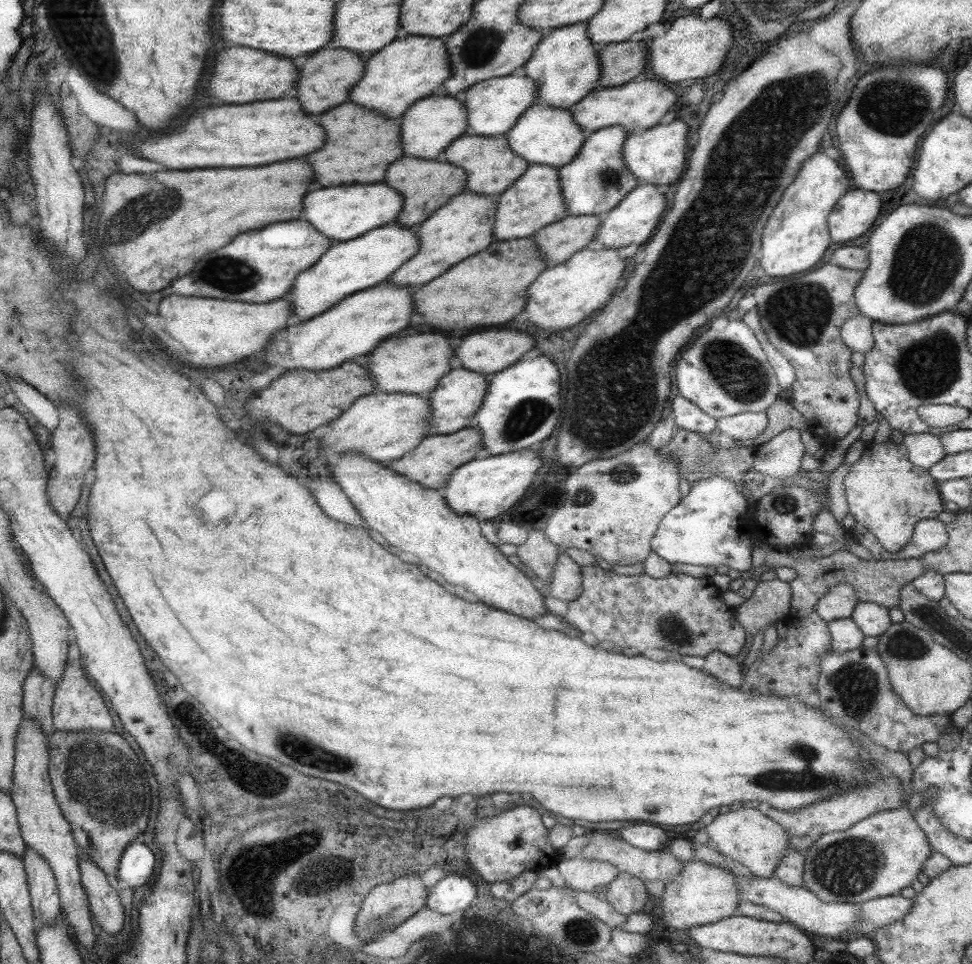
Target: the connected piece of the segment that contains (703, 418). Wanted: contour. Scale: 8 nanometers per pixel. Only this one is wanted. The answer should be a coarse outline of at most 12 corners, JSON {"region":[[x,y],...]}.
{"region":[[679,394],[670,401],[678,429],[711,433],[717,419]]}

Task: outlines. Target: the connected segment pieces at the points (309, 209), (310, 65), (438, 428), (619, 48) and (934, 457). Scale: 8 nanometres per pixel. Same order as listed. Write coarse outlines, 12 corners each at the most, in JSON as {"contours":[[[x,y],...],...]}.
{"contours":[[[386,184],[308,192],[304,220],[352,240],[403,211]],[[344,48],[318,50],[300,68],[310,114],[346,102],[366,62]],[[462,366],[431,393],[429,432],[474,426],[490,376]],[[646,42],[600,46],[600,86],[648,69]],[[905,435],[910,462],[927,471],[947,455],[940,437]]]}

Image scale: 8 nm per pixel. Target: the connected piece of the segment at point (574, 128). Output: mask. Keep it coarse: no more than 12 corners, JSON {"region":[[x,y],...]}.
{"region":[[542,102],[506,136],[530,165],[558,168],[585,141],[570,109]]}

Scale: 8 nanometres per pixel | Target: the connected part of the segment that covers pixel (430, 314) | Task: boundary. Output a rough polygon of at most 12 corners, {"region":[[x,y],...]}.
{"region":[[534,236],[494,240],[416,290],[444,330],[504,324],[550,264]]}

